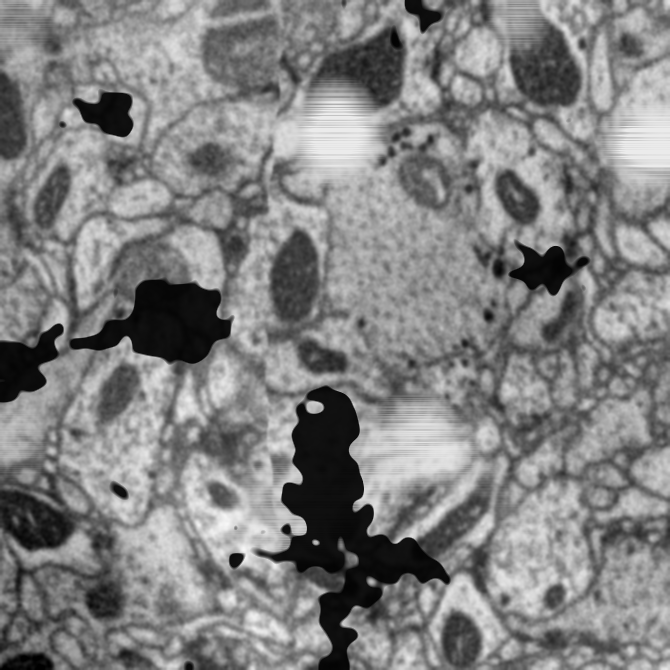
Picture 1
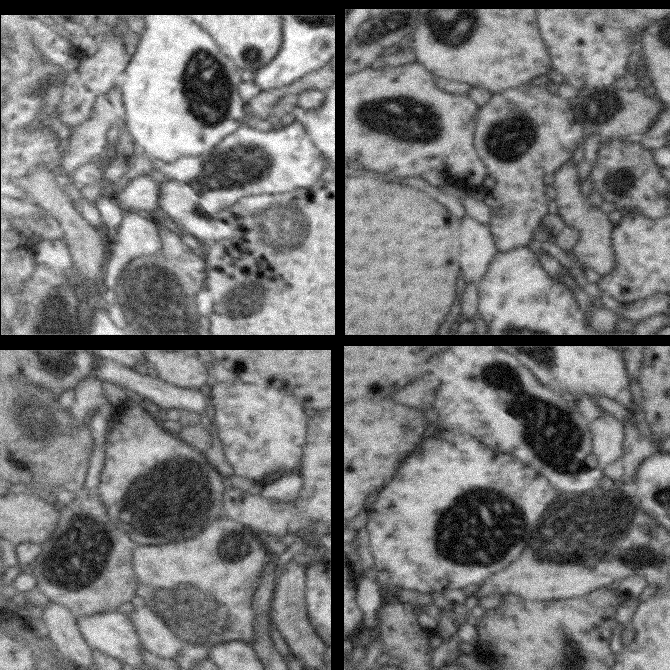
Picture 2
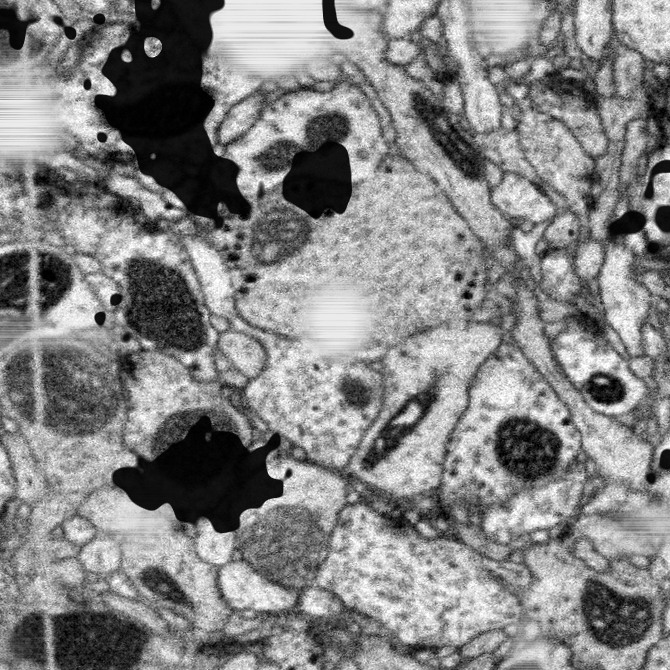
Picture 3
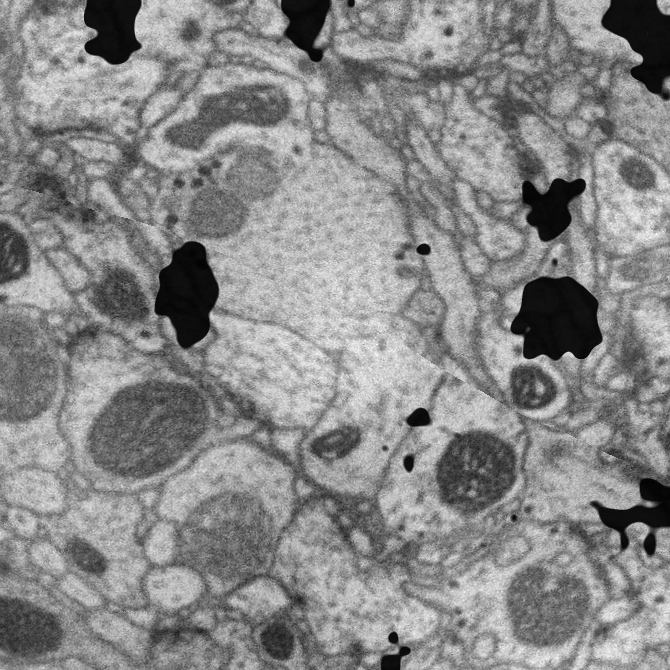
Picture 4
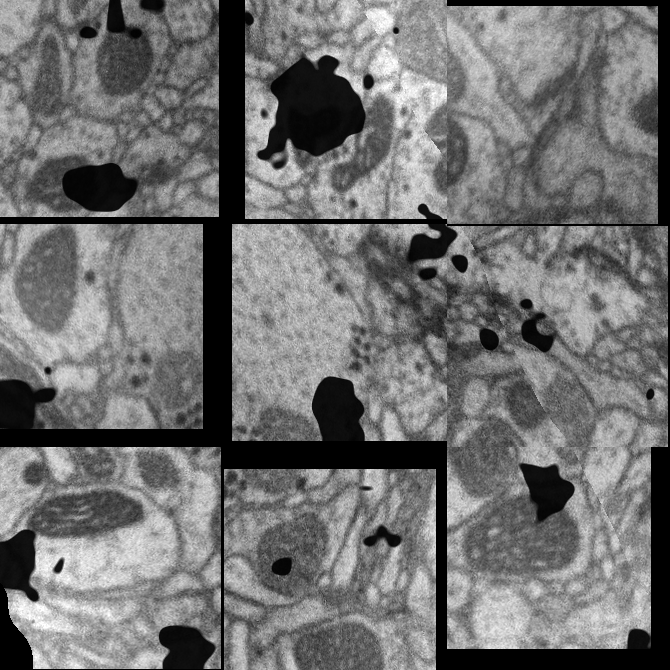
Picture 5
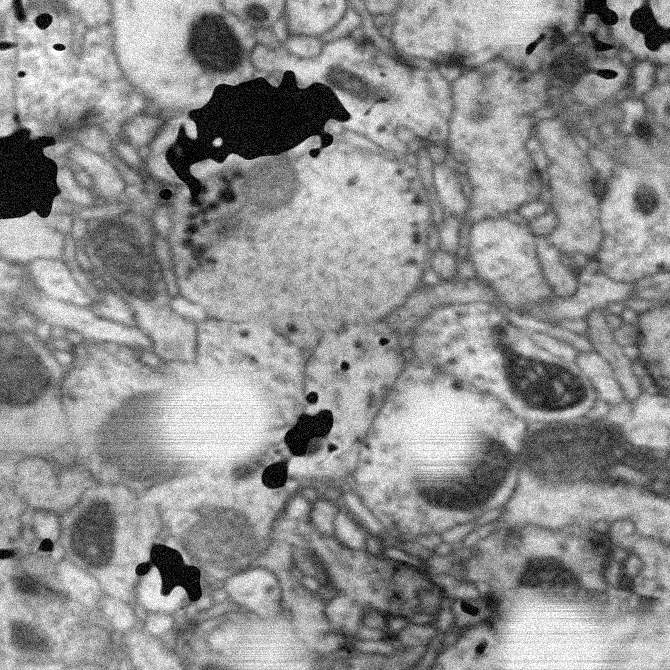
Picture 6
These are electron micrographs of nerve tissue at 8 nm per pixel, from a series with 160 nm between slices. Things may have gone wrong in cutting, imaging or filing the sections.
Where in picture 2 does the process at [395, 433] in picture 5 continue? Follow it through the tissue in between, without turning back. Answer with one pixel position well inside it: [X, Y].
[166, 396]

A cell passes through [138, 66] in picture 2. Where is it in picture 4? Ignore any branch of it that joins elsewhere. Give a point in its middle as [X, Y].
[161, 15]

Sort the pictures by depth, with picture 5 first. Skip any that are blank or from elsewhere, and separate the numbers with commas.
5, 2, 6, 4, 3, 1

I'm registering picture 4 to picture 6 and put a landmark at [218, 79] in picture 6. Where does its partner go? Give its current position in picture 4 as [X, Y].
[196, 63]

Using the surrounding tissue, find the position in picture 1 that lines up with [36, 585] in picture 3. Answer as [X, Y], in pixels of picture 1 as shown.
[40, 49]

